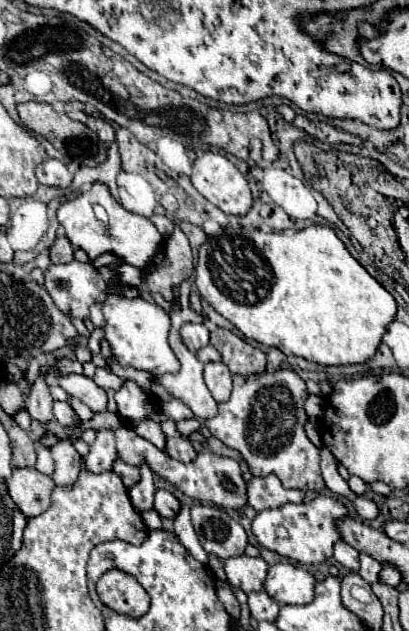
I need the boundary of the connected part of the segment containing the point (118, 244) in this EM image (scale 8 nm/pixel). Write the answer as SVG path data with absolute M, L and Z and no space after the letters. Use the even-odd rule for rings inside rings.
M95 183L83 195L79 195L71 201L65 201L57 209L57 219L65 227L65 233L71 241L71 245L77 249L83 249L89 255L89 259L97 259L99 255L111 251L117 257L121 257L123 261L143 269L147 265L147 261L151 261L151 257L155 255L155 249L159 249L159 245L163 241L161 233L155 229L155 225L147 217L141 217L141 215L135 215L135 213L123 209L121 203L117 203L111 197L107 185L99 185L99 183ZM93 203L101 203L105 207L105 211L109 213L107 225L95 217Z

